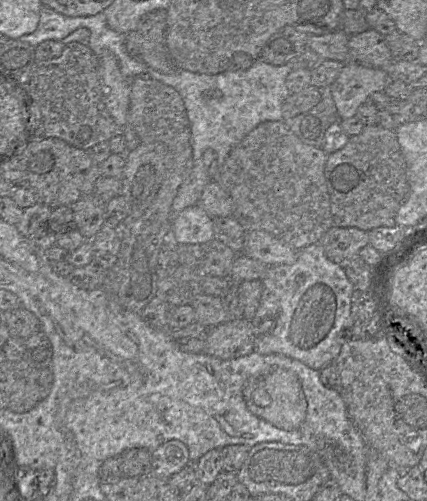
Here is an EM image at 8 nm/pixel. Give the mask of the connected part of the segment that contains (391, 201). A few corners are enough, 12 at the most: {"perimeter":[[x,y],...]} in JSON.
{"perimeter":[[395,131],[328,154],[333,226],[394,227],[409,192]]}

